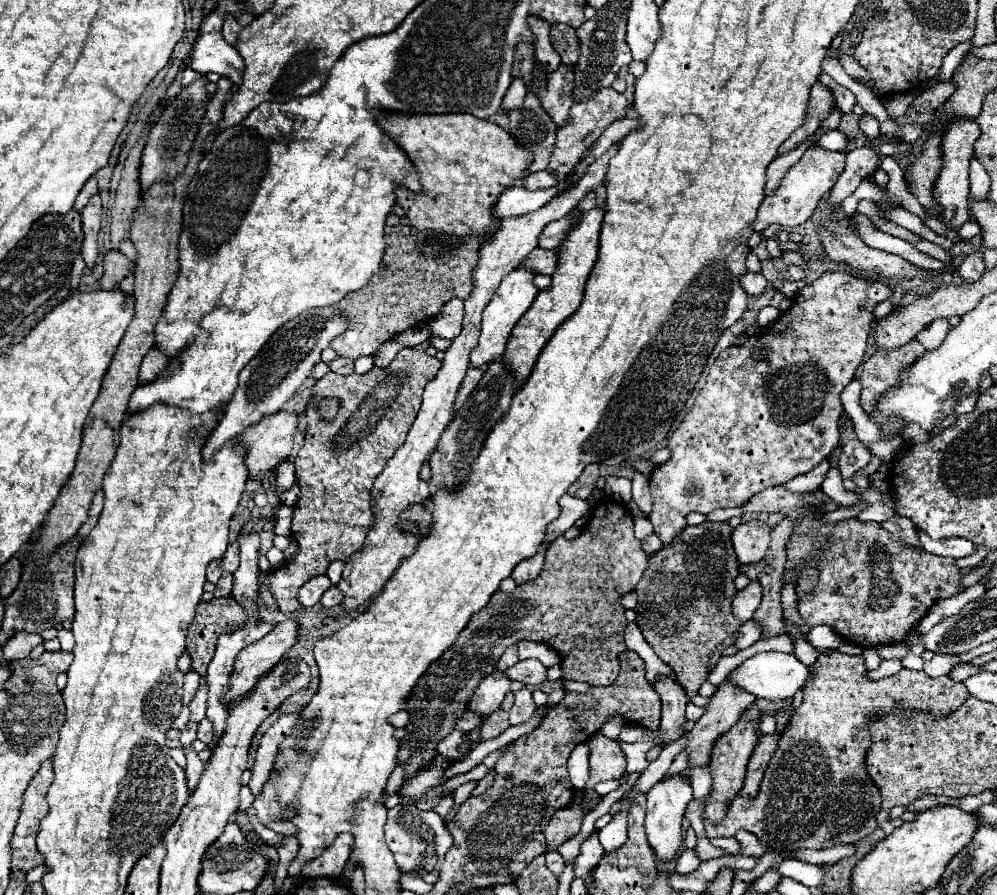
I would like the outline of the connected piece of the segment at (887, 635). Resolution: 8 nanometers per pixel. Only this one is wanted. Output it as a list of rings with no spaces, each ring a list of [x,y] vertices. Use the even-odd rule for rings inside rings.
[[[774,486],[774,488],[762,490],[760,494],[756,494],[744,506],[724,508],[724,510],[720,508],[720,510],[710,512],[708,520],[710,522],[726,522],[732,516],[742,516],[742,514],[750,514],[750,512],[754,512],[758,516],[770,514],[770,512],[786,514],[794,522],[796,530],[792,532],[790,546],[786,548],[786,566],[784,566],[784,574],[782,574],[782,584],[792,584],[796,588],[802,572],[808,566],[812,566],[814,560],[818,558],[820,560],[816,564],[818,582],[816,582],[816,586],[812,588],[810,594],[800,596],[798,610],[810,626],[818,626],[818,624],[832,626],[846,642],[856,644],[860,648],[874,648],[874,646],[900,642],[910,630],[916,628],[916,624],[926,616],[928,608],[932,608],[934,602],[938,602],[940,598],[950,598],[954,594],[964,592],[964,590],[960,590],[962,574],[956,568],[952,558],[942,558],[942,556],[934,556],[934,554],[928,554],[928,552],[912,550],[904,544],[896,542],[876,522],[860,522],[858,518],[846,518],[846,520],[840,520],[840,522],[824,524],[822,522],[822,512],[814,512],[812,508],[826,506],[826,500],[828,498],[824,496],[824,492],[794,494],[794,492],[788,492],[784,486]]]

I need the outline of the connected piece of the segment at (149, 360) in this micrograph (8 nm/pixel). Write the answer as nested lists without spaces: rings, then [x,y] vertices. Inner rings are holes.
[[[152,348],[146,358],[142,360],[142,366],[140,366],[140,382],[150,382],[162,368],[164,368],[164,354],[160,354],[160,350]]]

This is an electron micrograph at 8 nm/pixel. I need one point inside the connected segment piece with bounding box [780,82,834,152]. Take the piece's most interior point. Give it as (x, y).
(821, 101)

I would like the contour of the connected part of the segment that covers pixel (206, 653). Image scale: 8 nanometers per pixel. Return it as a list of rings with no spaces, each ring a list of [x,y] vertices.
[[[212,598],[210,602],[200,602],[196,606],[196,618],[188,628],[188,654],[192,658],[192,670],[200,676],[206,674],[206,668],[214,656],[216,642],[222,634],[230,634],[236,628],[244,626],[248,614],[240,610],[240,604],[232,598]]]

